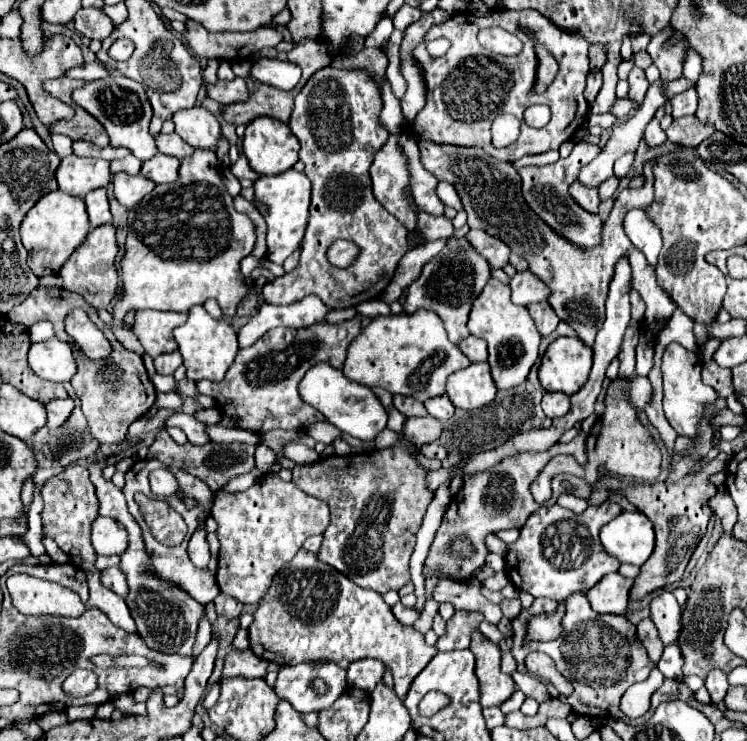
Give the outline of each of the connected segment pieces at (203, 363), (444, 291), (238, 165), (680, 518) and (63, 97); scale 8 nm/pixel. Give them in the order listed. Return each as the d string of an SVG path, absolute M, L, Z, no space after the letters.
M193 306L189 310L189 318L183 326L175 328L175 340L179 344L179 352L183 356L183 366L187 368L187 378L193 382L211 380L221 382L229 366L237 356L237 334L227 320L215 320L207 314L203 306Z
M465 238L451 240L431 262L425 264L421 276L405 290L405 304L403 310L407 314L417 312L419 308L433 310L445 324L445 330L449 334L449 340L453 344L459 344L463 338L469 336L467 330L467 318L471 312L471 304L475 296L483 290L487 280L491 278L489 264L479 256Z
M243 154L237 158L235 164L229 166L229 170L231 170L231 174L233 174L235 178L239 178L239 180L241 180L241 178L249 178L249 180L257 180L257 178L259 178L259 174L251 170L251 166L247 164L247 158L245 158Z
M721 452L715 460L711 460L697 476L683 476L677 482L653 482L653 484L643 484L643 482L623 482L615 478L605 478L607 472L599 468L599 480L593 484L589 504L599 506L605 500L609 500L611 494L623 494L637 510L641 510L655 526L655 550L651 558L641 566L641 574L635 578L635 584L631 588L631 600L641 600L645 594L657 588L665 588L681 580L683 570L701 540L701 536L707 530L707 522L711 520L711 508L709 508L709 498L715 496L717 488L711 484L711 476L721 472L729 464L731 456Z
M63 76L63 78L55 78L55 80L45 80L45 82L43 82L43 88L45 88L51 96L55 96L57 100L61 100L61 102L65 102L65 104L71 106L71 92L73 92L73 88L77 88L79 84L85 84L85 82Z

